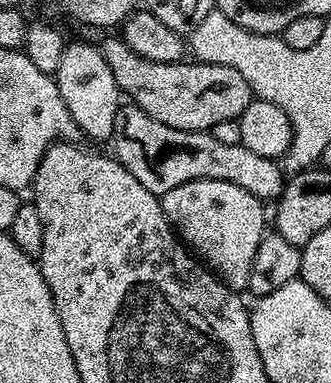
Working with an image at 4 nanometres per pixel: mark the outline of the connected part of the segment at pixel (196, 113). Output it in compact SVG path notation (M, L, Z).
M122 38L107 40L101 44L103 56L116 78L124 97L131 96L130 103L147 112L157 122L186 132L214 130L217 122L238 120L249 106L253 93L249 82L233 66L180 62L177 64L153 64L141 58Z

